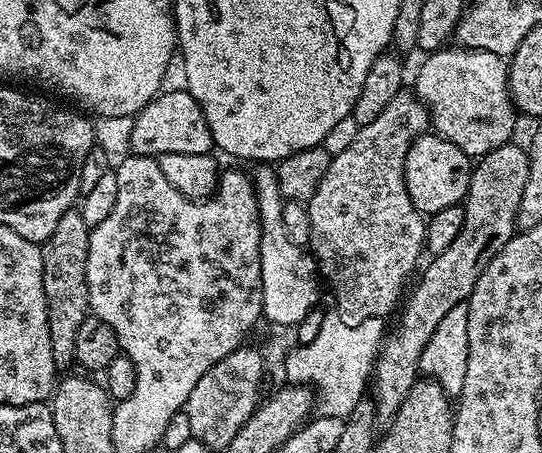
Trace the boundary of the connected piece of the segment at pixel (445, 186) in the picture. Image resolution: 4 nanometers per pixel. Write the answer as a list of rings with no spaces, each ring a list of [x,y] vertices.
[[[433,132],[420,135],[408,148],[404,164],[404,176],[412,204],[422,215],[429,216],[440,212],[443,208],[452,208],[465,203],[466,193],[470,187],[471,169],[472,160],[447,138]]]

